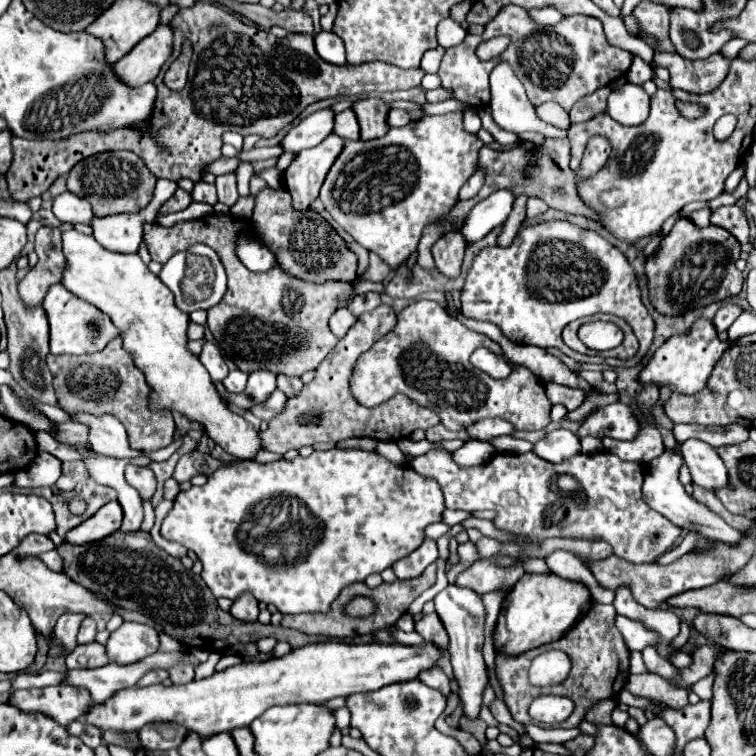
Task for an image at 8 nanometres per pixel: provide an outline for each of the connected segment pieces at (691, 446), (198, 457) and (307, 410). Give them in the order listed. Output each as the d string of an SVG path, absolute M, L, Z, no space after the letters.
M690 439L680 445L680 451L682 451L684 463L690 467L694 485L706 491L718 491L718 489L730 487L728 471L714 447L708 447L698 439Z
M192 451L184 457L180 457L178 465L176 465L176 471L174 471L174 479L178 483L184 483L184 481L190 481L194 475L212 475L212 471L216 467L224 465L222 461L216 461L212 459L210 455L206 453L200 453L200 451Z
M378 305L376 309L362 313L348 333L338 341L338 345L328 353L328 357L316 367L316 377L304 389L286 399L282 413L270 419L268 429L260 433L266 451L284 455L290 449L300 449L304 445L314 445L320 441L342 441L348 437L370 437L376 441L398 441L412 435L416 429L430 429L440 423L436 411L422 407L408 399L406 395L394 395L392 399L368 409L362 407L350 393L350 377L356 359L368 351L378 339L382 339L396 325L396 313L390 305Z

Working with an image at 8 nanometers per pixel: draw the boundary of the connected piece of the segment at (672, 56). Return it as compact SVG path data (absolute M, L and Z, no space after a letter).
M656 51L654 63L666 67L670 71L670 85L674 89L682 89L688 93L710 93L714 91L726 77L730 61L720 53L704 59L704 61L688 61L678 53Z

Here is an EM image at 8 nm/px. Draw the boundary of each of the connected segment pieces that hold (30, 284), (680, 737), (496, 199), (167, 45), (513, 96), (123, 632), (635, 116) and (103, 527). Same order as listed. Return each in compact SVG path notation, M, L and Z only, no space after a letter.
M42 227L36 233L36 253L38 263L30 269L30 273L20 281L20 297L24 303L38 305L42 303L50 285L60 283L62 271L66 267L66 259L62 253L62 231L54 227Z
M700 701L696 705L686 705L684 709L670 709L670 707L664 707L664 713L660 713L658 717L664 719L676 733L676 747L678 747L678 753L682 753L684 745L696 737L704 737L704 731L710 723L710 701Z
M496 191L482 203L478 203L464 219L458 233L466 243L480 241L488 231L502 225L510 215L514 203L514 195L510 191Z
M160 25L152 35L144 37L120 63L114 63L114 71L128 85L142 85L160 73L162 65L172 55L174 31L170 25Z
M500 61L490 73L492 89L492 117L494 121L512 133L538 131L544 137L556 137L556 129L538 119L536 107L528 101L524 85L516 77L510 63Z
M126 621L120 629L110 633L106 641L106 655L116 665L136 663L158 651L158 631L150 625Z
M626 83L608 97L608 115L620 125L640 125L650 111L650 97L640 85Z
M110 501L102 509L98 509L90 519L86 519L82 525L68 531L66 541L76 543L76 545L100 541L100 539L104 539L104 537L108 537L108 535L112 535L114 531L120 529L122 517L124 517L124 513L122 513L120 503Z

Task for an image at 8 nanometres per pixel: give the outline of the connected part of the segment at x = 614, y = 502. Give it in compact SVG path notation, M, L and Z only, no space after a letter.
M430 451L416 457L412 469L424 477L432 477L440 483L446 507L464 509L464 511L484 511L494 509L498 517L494 525L498 529L520 535L518 543L538 543L546 537L578 537L578 539L602 539L612 545L614 555L632 563L654 563L662 553L666 553L672 543L678 539L680 529L672 527L664 515L656 513L642 499L642 481L644 467L640 463L628 463L618 459L608 451L598 453L578 453L562 463L548 463L532 453L510 455L496 453L484 467L456 467L452 463L452 453L448 451Z

